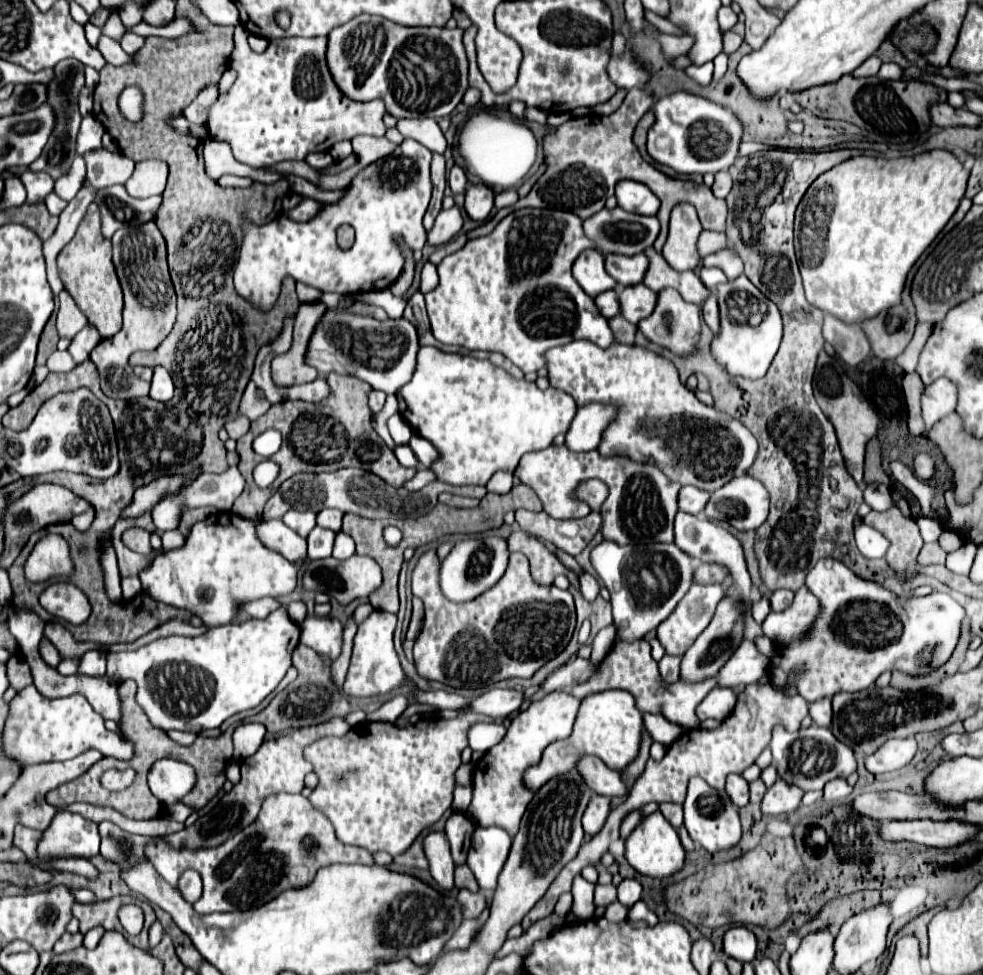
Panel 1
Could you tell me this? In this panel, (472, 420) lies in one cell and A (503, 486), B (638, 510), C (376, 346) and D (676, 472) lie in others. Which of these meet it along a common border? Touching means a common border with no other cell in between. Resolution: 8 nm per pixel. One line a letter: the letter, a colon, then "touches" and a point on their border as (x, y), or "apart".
A: touches (496, 472)
B: touches (528, 452)
C: touches (413, 371)
D: touches (566, 393)

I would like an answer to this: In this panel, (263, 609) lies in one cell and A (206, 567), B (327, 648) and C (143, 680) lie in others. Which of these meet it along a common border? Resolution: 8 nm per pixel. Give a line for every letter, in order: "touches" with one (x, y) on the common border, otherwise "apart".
A: touches (253, 600)
B: apart
C: touches (257, 617)

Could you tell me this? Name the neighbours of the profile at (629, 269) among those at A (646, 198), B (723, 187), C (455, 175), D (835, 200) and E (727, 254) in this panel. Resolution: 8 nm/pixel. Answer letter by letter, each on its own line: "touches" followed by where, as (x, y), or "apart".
A: apart
B: apart
C: apart
D: apart
E: apart

